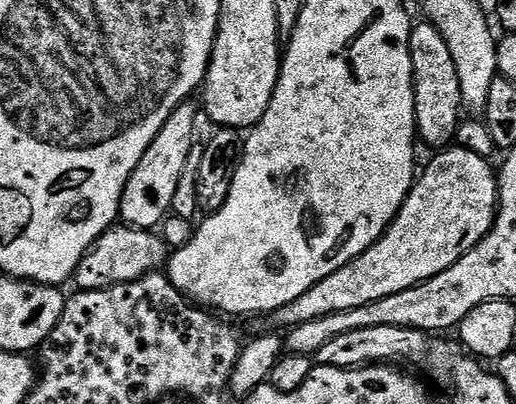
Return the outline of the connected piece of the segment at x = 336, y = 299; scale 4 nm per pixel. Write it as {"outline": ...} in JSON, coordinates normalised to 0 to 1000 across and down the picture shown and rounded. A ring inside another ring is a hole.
{"outline":[[[888,356],[860,369],[828,413],[818,413],[806,438],[793,485],[781,512],[758,550],[758,562],[700,634],[676,644],[669,663],[645,673],[645,683],[630,683],[599,723],[576,733],[560,752],[537,762],[529,795],[541,807],[562,812],[581,807],[595,792],[614,792],[622,782],[645,782],[645,772],[676,772],[684,762],[700,762],[707,752],[723,752],[723,743],[746,743],[746,733],[769,733],[769,723],[785,723],[802,708],[814,708],[839,683],[878,663],[893,634],[901,634],[952,572],[959,550],[959,525],[967,505],[967,455],[961,423],[952,423],[953,403],[946,394],[905,371]]]}

